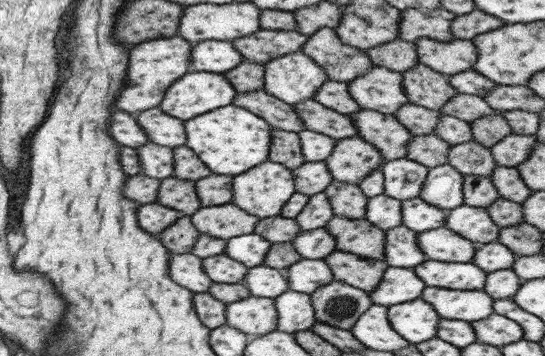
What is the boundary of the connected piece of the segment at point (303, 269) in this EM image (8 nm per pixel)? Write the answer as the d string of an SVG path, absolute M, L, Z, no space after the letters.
M300 259L283 270L288 290L310 294L332 281L332 272L322 259Z

